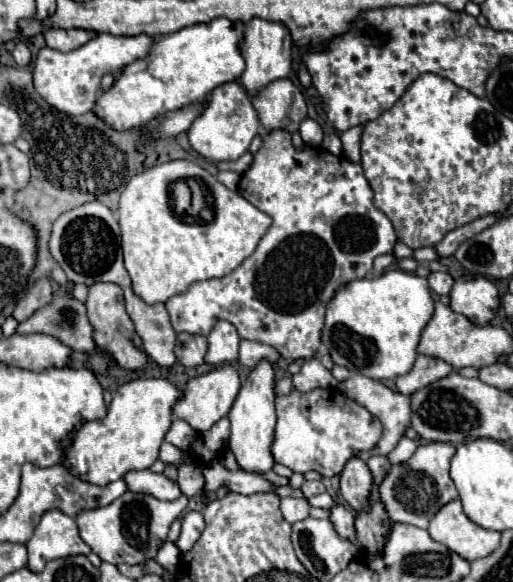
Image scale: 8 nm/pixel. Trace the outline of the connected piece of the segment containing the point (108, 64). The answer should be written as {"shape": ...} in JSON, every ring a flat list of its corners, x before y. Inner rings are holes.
{"shape":[[101,33,97,39,91,39,89,43,73,49,73,51,57,51,51,47,43,47,37,53,37,59,33,63,33,85,35,91,51,105,57,107,57,111,65,111,69,115,81,115,93,109,99,83,103,73,115,73,121,71,125,65,133,63,135,59,141,59,149,53,153,39,147,35,139,37,117,37,109,33]]}

